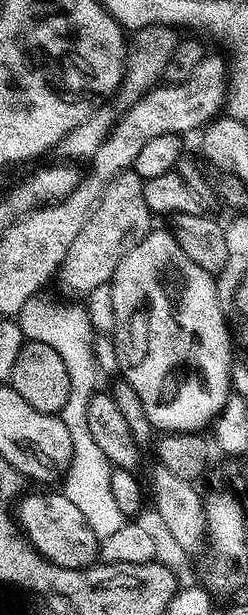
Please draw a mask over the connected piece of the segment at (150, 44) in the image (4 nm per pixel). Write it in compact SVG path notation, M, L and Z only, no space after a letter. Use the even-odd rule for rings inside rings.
M148 26L133 31L126 39L126 70L122 74L122 82L116 91L118 107L103 104L90 115L88 120L84 120L60 144L60 150L67 154L70 160L83 158L89 160L93 158L96 148L105 140L106 133L110 131L112 123L119 117L120 111L126 110L136 100L140 100L149 90L154 89L163 81L168 60L172 60L172 52L176 52L180 41L180 34L172 26Z

